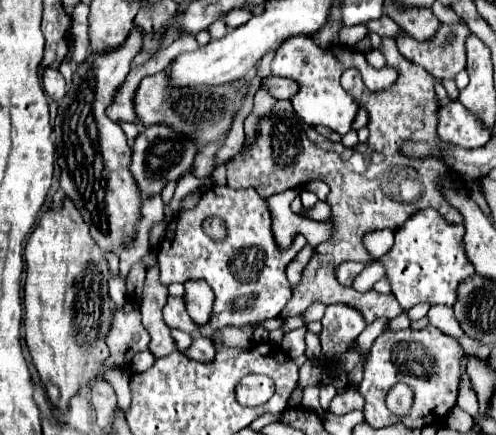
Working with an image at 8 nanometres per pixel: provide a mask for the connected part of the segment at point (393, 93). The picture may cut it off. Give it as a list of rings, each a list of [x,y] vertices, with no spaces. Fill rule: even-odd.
[[[382,38],[380,51],[385,57],[386,64],[400,71],[398,81],[390,89],[378,93],[368,91],[364,87],[359,71],[355,68],[346,70],[340,79],[342,87],[356,99],[358,105],[370,109],[370,123],[367,126],[370,134],[366,143],[360,143],[352,149],[346,149],[340,143],[332,143],[330,139],[316,133],[314,127],[306,125],[294,113],[290,101],[278,101],[274,111],[262,119],[256,145],[252,145],[246,151],[246,155],[232,157],[232,161],[226,165],[230,187],[234,189],[256,187],[257,193],[262,198],[269,198],[295,187],[299,188],[314,179],[320,179],[330,185],[332,198],[329,198],[327,203],[331,207],[332,239],[320,243],[314,249],[312,258],[302,271],[300,283],[292,289],[292,297],[286,303],[282,317],[302,315],[314,301],[322,301],[326,305],[348,303],[360,309],[368,323],[380,317],[394,319],[396,315],[402,313],[402,307],[393,293],[382,295],[376,293],[374,289],[370,289],[368,293],[360,293],[352,287],[342,287],[336,281],[334,267],[344,261],[370,263],[372,255],[364,251],[362,237],[366,233],[386,227],[396,231],[406,223],[410,215],[414,215],[420,209],[434,207],[448,223],[462,223],[458,211],[450,207],[444,201],[442,193],[438,191],[438,175],[452,173],[452,169],[444,165],[438,157],[408,159],[406,155],[400,153],[400,145],[406,139],[446,147],[446,143],[442,143],[436,135],[436,119],[438,119],[438,99],[434,93],[436,79],[430,73],[424,73],[422,67],[408,63],[408,59],[400,55],[394,39]],[[406,173],[412,173],[422,185],[420,199],[416,201],[402,201],[396,193],[396,185],[398,185],[396,181],[400,181],[400,177]]]

